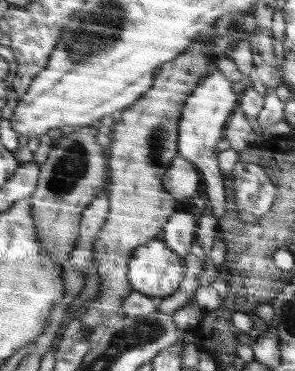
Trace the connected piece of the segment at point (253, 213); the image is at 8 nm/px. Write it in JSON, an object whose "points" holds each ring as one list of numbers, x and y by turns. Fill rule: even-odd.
{"points":[[239,160,230,177,234,182,236,209,245,223,256,224,274,208,278,187,263,167]]}

